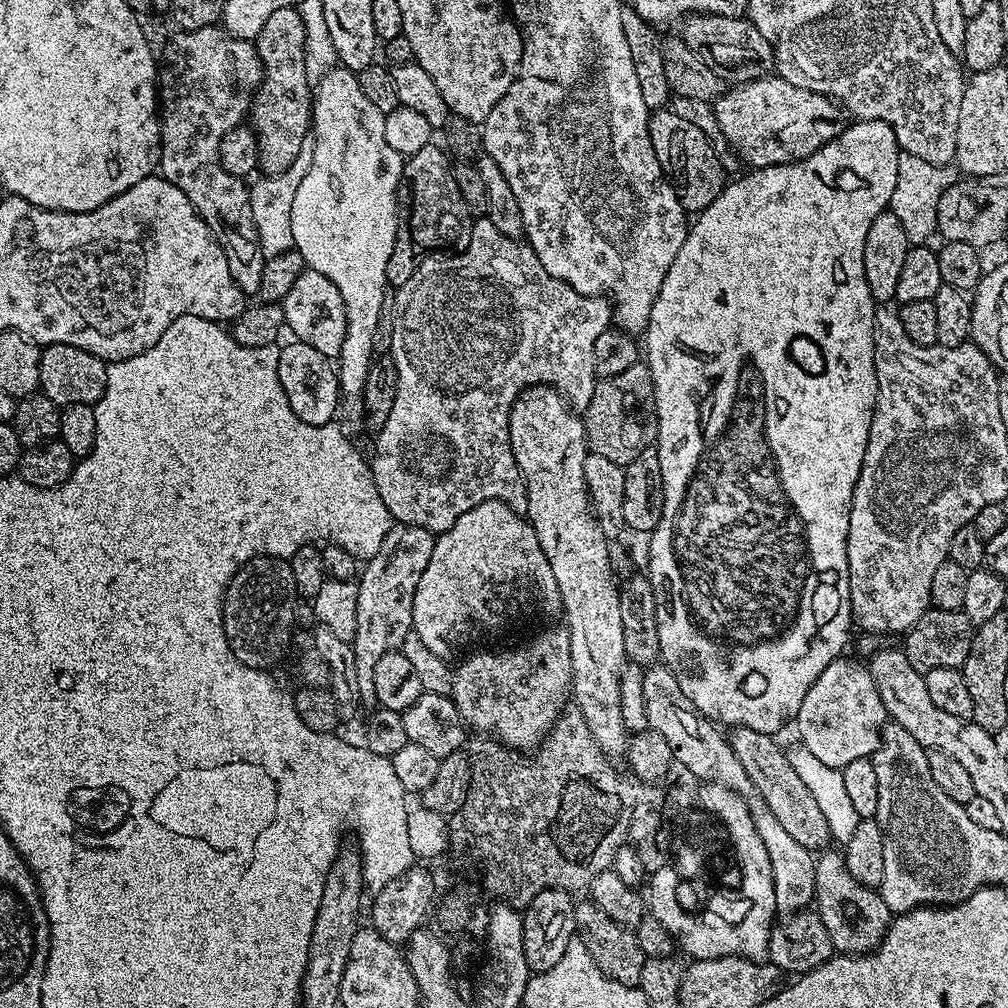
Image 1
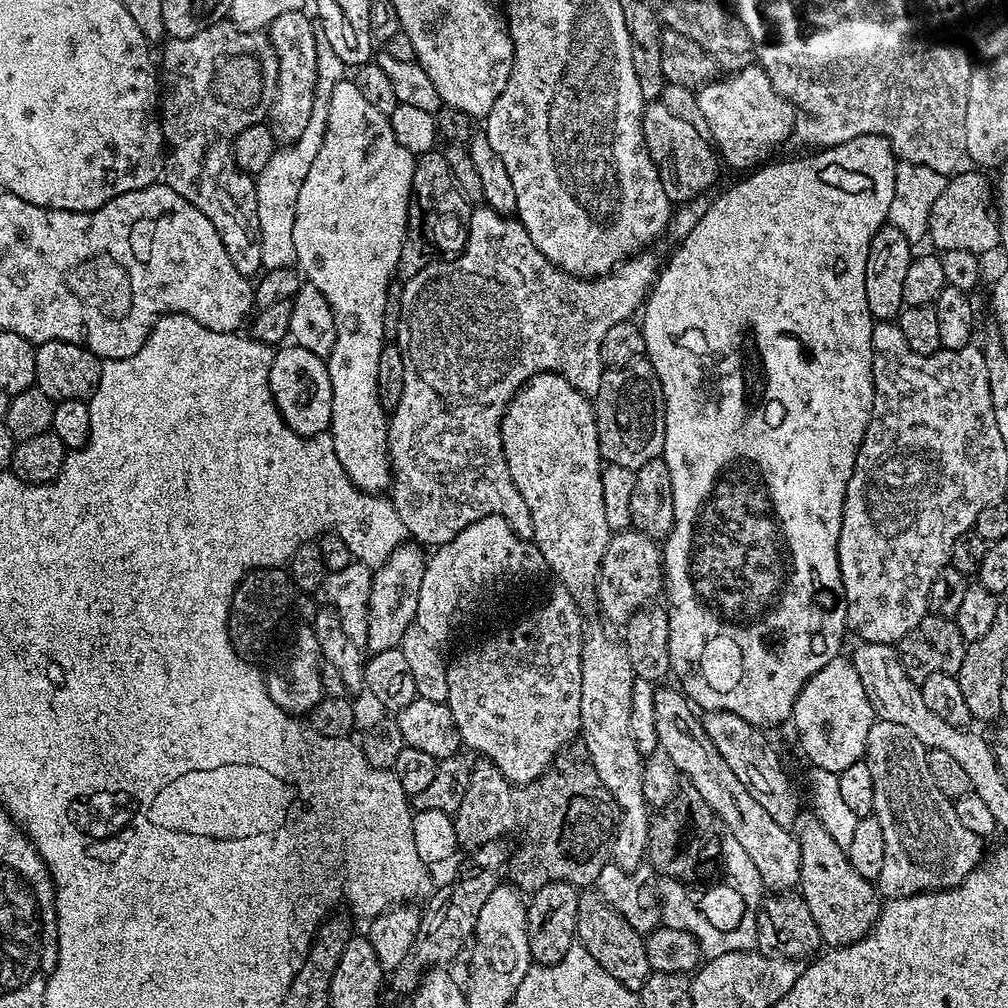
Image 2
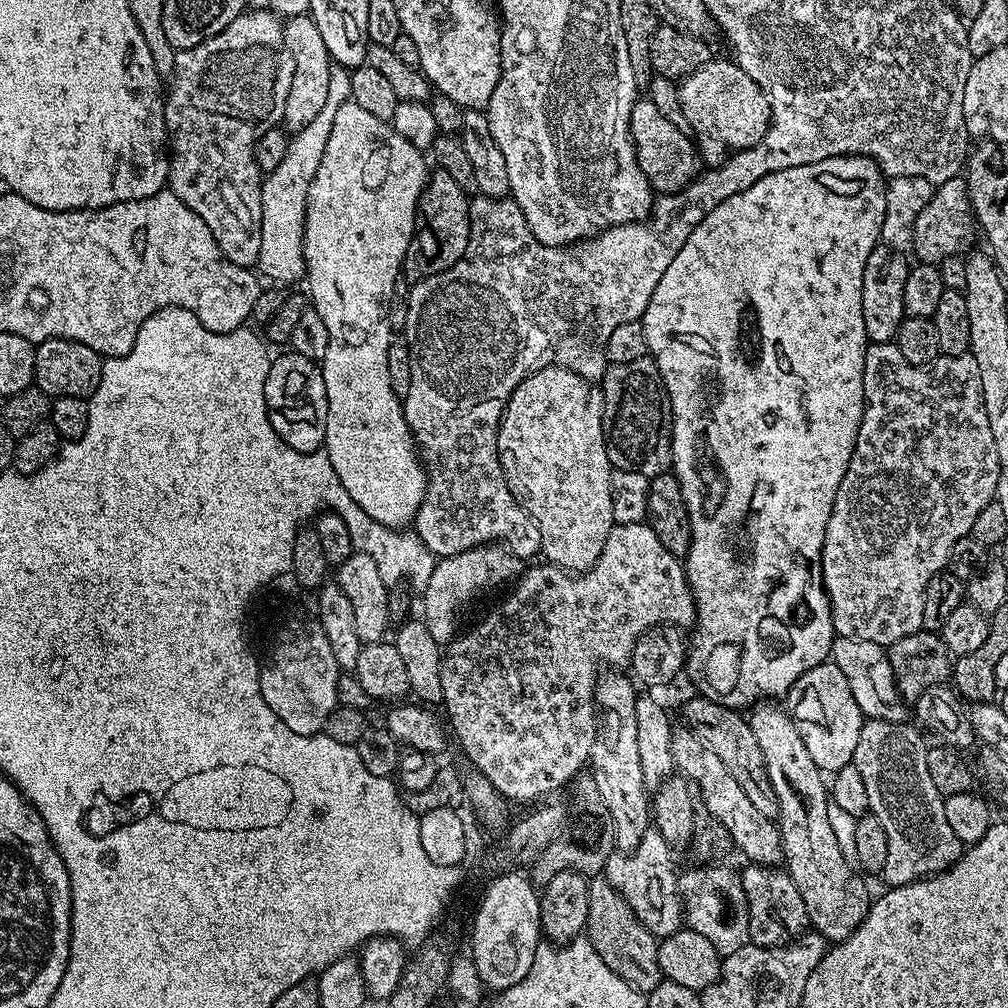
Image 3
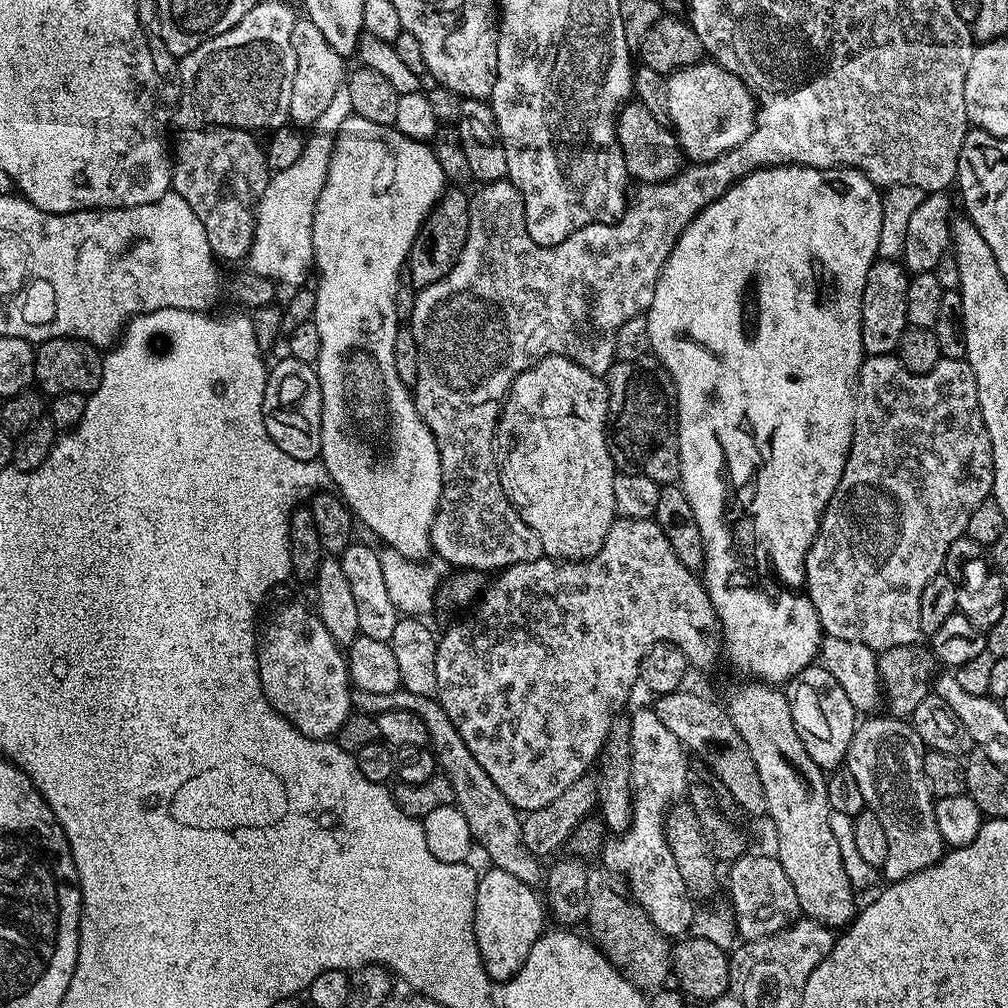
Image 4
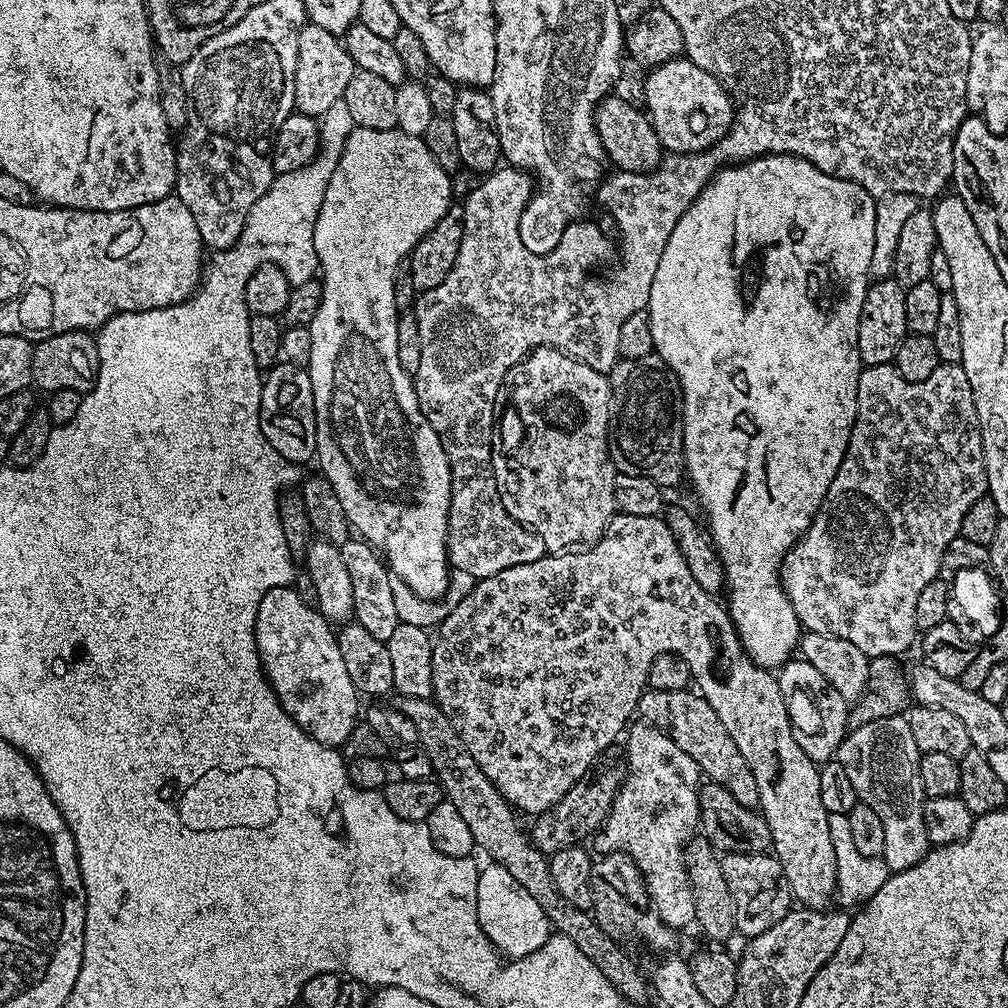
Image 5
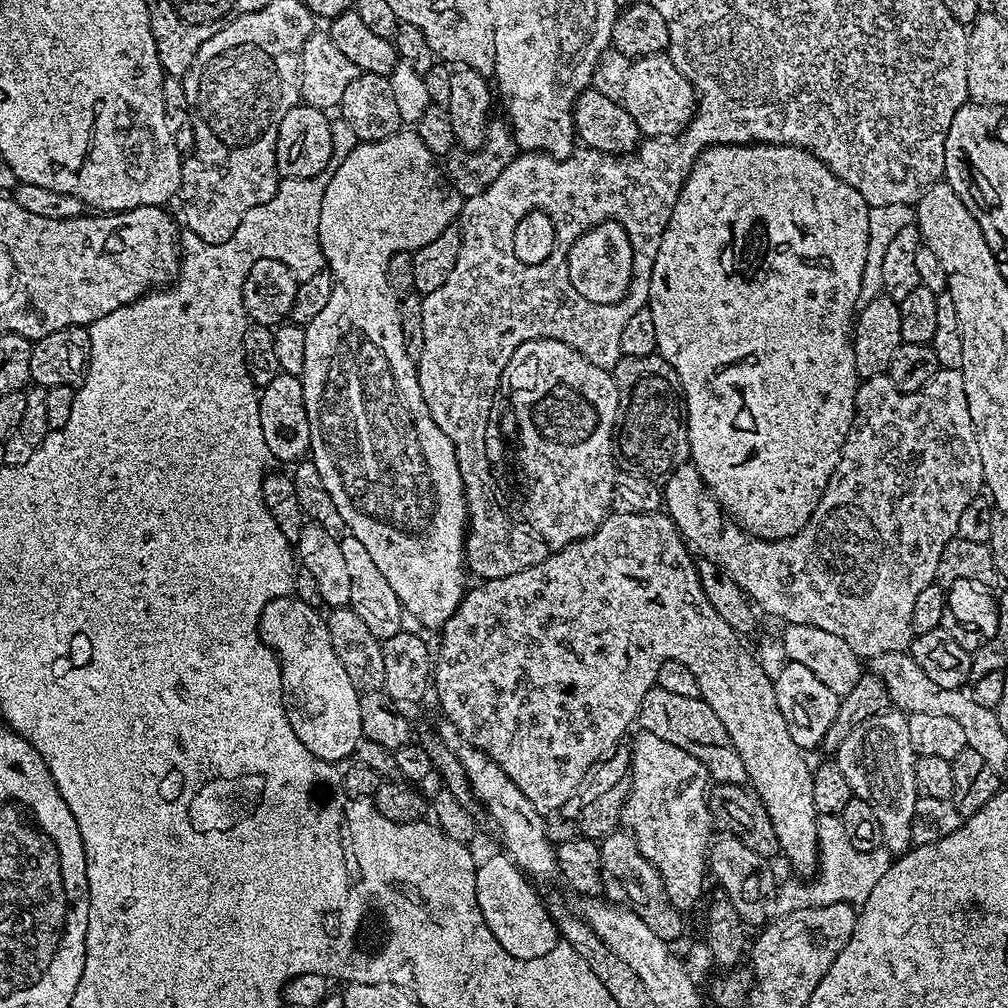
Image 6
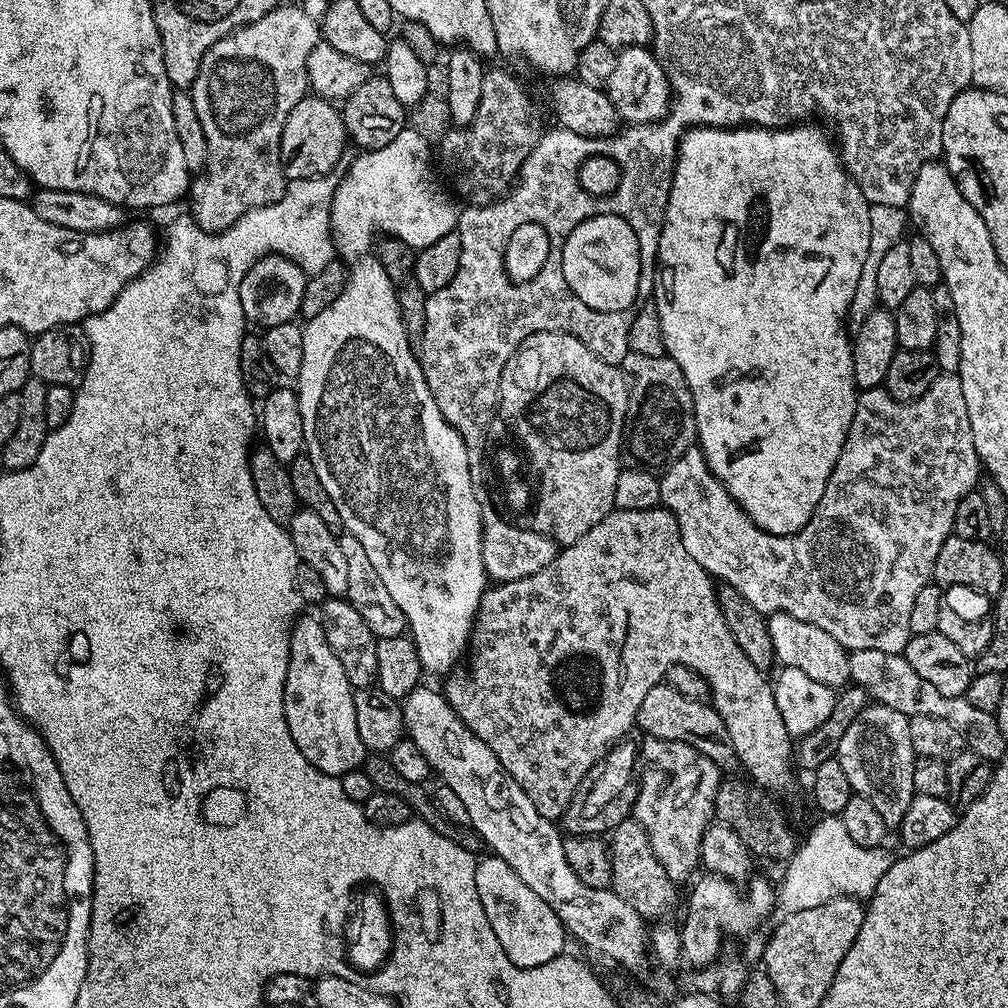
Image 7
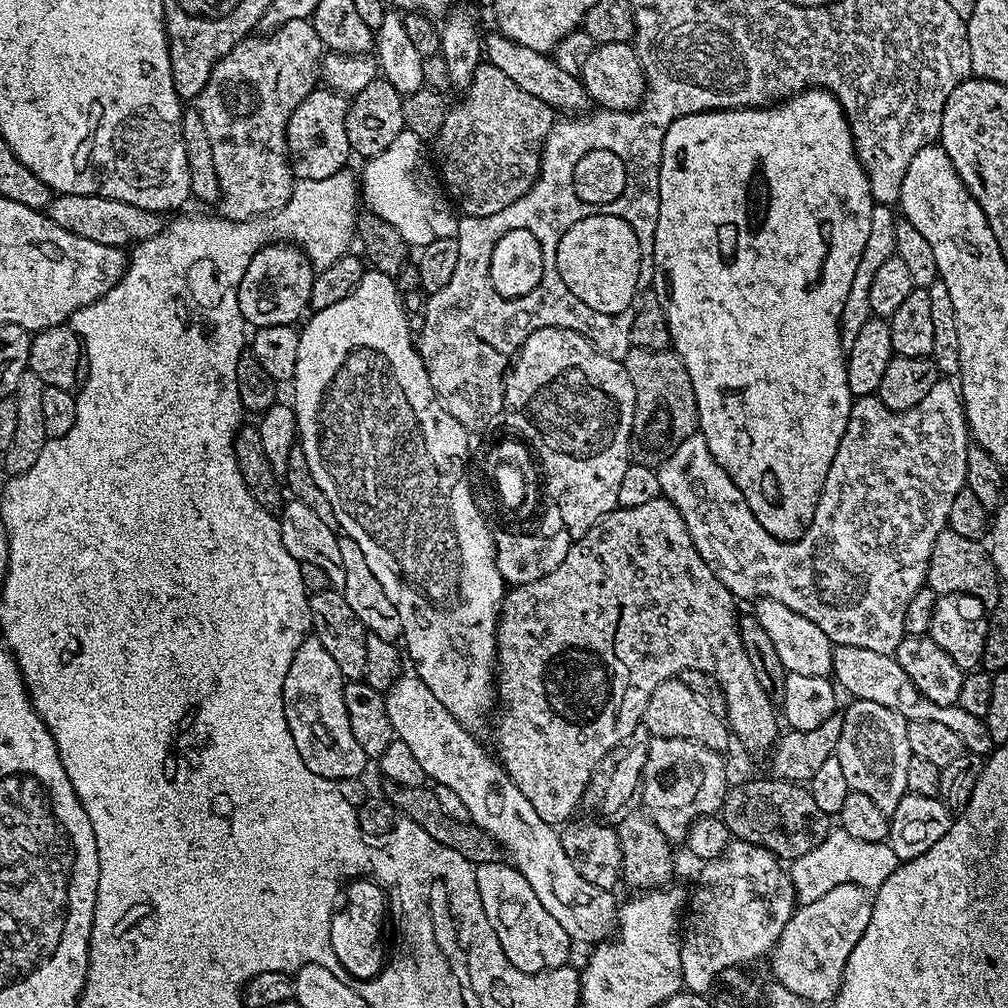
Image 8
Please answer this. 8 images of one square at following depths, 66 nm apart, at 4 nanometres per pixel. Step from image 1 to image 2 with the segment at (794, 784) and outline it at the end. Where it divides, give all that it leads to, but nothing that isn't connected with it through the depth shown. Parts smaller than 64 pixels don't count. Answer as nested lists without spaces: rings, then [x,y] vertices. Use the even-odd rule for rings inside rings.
[[[704,712],[702,719],[706,734],[710,734],[710,742],[714,742],[726,766],[738,774],[738,782],[752,791],[758,802],[762,802],[766,814],[770,814],[778,826],[791,829],[796,820],[796,788],[791,778],[784,773],[775,746],[760,733],[763,731],[757,725],[738,718],[738,714],[729,712]]]

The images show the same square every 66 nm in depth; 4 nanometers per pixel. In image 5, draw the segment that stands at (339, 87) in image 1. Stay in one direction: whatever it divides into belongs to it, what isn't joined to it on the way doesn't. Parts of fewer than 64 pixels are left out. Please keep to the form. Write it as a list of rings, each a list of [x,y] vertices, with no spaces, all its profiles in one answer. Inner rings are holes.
[[[353,128],[350,138],[346,138],[344,156],[338,158],[338,166],[330,177],[330,186],[326,186],[326,198],[322,198],[322,210],[318,210],[319,222],[314,226],[314,250],[320,259],[319,275],[322,277],[322,306],[318,306],[318,314],[314,314],[308,325],[310,334],[310,362],[307,364],[310,382],[314,386],[314,414],[316,415],[316,455],[320,460],[319,471],[334,486],[334,494],[338,494],[338,502],[342,502],[342,510],[346,514],[349,525],[358,531],[359,539],[368,541],[386,561],[391,575],[403,580],[410,590],[433,602],[439,601],[440,595],[448,588],[448,511],[452,497],[452,471],[446,458],[446,450],[426,414],[422,414],[416,385],[413,377],[402,368],[398,360],[398,313],[394,302],[396,289],[395,274],[402,261],[412,255],[412,248],[436,225],[453,207],[453,177],[438,162],[434,162],[434,154],[418,136],[410,136],[399,128],[390,130],[370,130],[369,128]]]

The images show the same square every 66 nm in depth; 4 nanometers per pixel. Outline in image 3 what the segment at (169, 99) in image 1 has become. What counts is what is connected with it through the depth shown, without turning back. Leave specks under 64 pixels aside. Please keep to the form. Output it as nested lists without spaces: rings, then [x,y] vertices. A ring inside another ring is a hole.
[[[267,10],[247,11],[243,16],[234,18],[234,22],[230,22],[230,26],[226,26],[226,30],[206,38],[206,42],[202,42],[198,46],[181,48],[176,54],[174,72],[170,81],[172,89],[169,92],[167,89],[164,101],[164,127],[171,156],[168,165],[167,187],[179,200],[186,202],[186,206],[190,206],[190,210],[194,210],[194,214],[198,214],[198,218],[202,218],[202,222],[206,222],[206,226],[210,226],[210,234],[214,234],[225,258],[243,268],[252,268],[259,261],[262,250],[262,190],[260,189],[262,173],[260,167],[256,165],[256,141],[260,139],[263,132],[277,127],[283,121],[286,98],[290,94],[290,86],[295,76],[296,59],[290,54],[290,50],[286,50],[286,38],[281,17],[277,13]]]

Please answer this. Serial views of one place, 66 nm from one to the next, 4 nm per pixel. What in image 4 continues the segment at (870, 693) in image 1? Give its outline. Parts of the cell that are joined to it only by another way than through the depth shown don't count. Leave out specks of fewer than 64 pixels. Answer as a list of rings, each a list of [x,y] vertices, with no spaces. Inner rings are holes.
[[[823,666],[803,668],[788,681],[786,695],[798,738],[802,738],[802,746],[806,746],[806,754],[814,758],[819,768],[835,770],[841,767],[848,755],[852,736],[856,733],[858,713],[854,706],[850,706],[846,690],[834,682],[834,674],[830,674]]]

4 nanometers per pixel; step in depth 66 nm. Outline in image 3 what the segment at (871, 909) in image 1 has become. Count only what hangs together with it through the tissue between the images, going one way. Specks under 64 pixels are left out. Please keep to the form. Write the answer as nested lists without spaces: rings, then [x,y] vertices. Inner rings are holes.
[[[757,703],[747,721],[754,730],[754,738],[758,738],[776,795],[778,827],[784,842],[783,861],[788,877],[794,886],[798,886],[798,894],[802,894],[802,902],[806,902],[809,925],[825,941],[839,942],[850,938],[866,918],[870,895],[864,885],[865,877],[842,856],[830,826],[830,788],[825,773],[821,772],[814,758],[810,758],[810,750],[806,750],[806,742],[802,742],[795,720],[776,704],[779,703]]]

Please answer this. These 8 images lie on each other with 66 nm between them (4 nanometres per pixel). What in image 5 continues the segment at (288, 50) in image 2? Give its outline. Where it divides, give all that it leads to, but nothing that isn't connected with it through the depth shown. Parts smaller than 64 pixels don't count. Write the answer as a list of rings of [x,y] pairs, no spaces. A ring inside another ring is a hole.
[[[305,23],[298,34],[298,62],[294,78],[295,111],[303,116],[322,117],[334,102],[344,99],[344,91],[350,78],[357,72],[356,63],[344,49],[341,37],[322,30],[322,26]]]

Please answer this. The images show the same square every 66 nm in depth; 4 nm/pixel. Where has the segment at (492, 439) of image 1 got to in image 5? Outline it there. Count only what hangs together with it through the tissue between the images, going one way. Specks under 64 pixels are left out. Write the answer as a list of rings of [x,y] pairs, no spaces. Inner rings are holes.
[[[462,204],[462,207],[464,210],[462,246],[458,250],[458,258],[454,262],[450,274],[446,274],[446,282],[434,286],[434,290],[419,293],[416,297],[414,311],[418,322],[419,337],[422,338],[422,362],[419,363],[418,372],[414,375],[414,383],[422,414],[426,414],[430,426],[434,426],[434,430],[446,450],[446,458],[450,462],[452,471],[452,497],[448,511],[448,562],[455,571],[457,568],[458,571],[472,576],[473,581],[478,581],[490,578],[490,574],[498,574],[498,570],[510,570],[510,566],[522,566],[522,562],[538,562],[538,558],[542,558],[546,554],[542,538],[538,538],[532,529],[519,524],[508,513],[506,506],[502,506],[502,498],[496,485],[494,460],[492,464],[492,419],[496,416],[496,395],[499,394],[500,387],[503,384],[505,387],[512,369],[535,348],[556,348],[559,352],[573,356],[575,360],[581,360],[583,364],[594,370],[605,374],[611,373],[612,367],[616,365],[617,360],[621,359],[618,337],[622,331],[622,325],[626,323],[626,318],[630,318],[630,314],[638,314],[647,309],[652,280],[632,280],[632,272],[640,272],[640,264],[636,264],[636,268],[632,268],[632,260],[628,260],[628,243],[625,240],[619,241],[618,266],[612,277],[588,276],[608,252],[608,240],[604,237],[600,226],[595,223],[591,223],[588,228],[572,227],[572,232],[568,232],[568,236],[576,236],[576,244],[558,242],[560,252],[550,250],[544,256],[539,256],[530,254],[530,250],[526,250],[526,246],[522,246],[522,234],[520,227],[516,225],[516,212],[512,212],[512,204]]]

